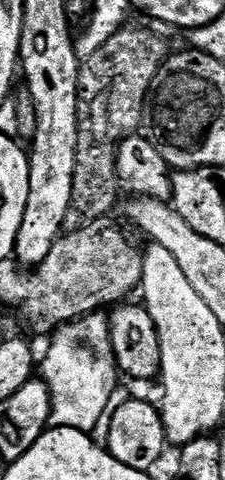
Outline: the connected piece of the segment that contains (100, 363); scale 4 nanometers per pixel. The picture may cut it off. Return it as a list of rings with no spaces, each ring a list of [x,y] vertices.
[[[96,313],[76,319],[74,323],[58,328],[53,338],[55,340],[47,356],[41,359],[41,378],[51,391],[50,426],[94,432],[94,427],[104,422],[112,406],[115,386],[121,380],[115,354],[111,351],[111,324],[108,316]]]

